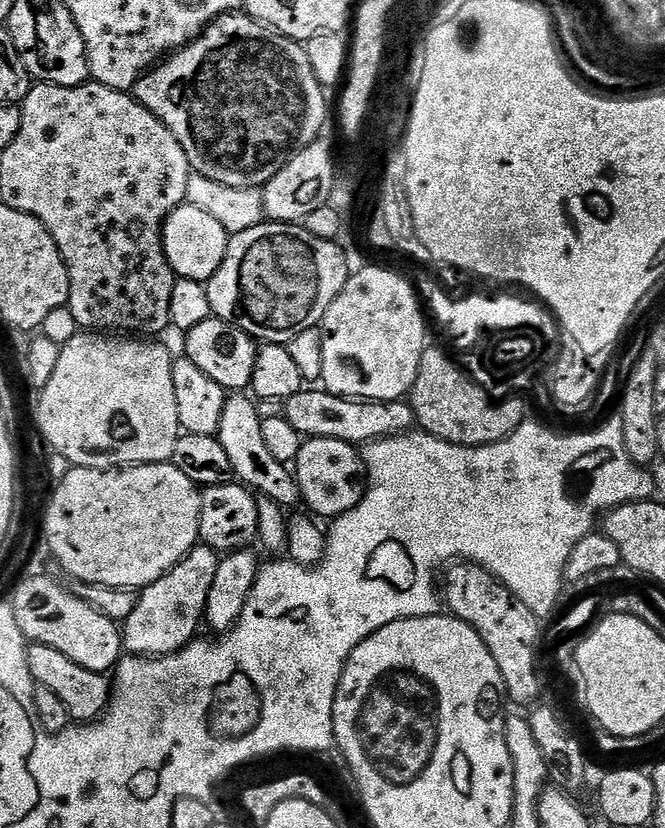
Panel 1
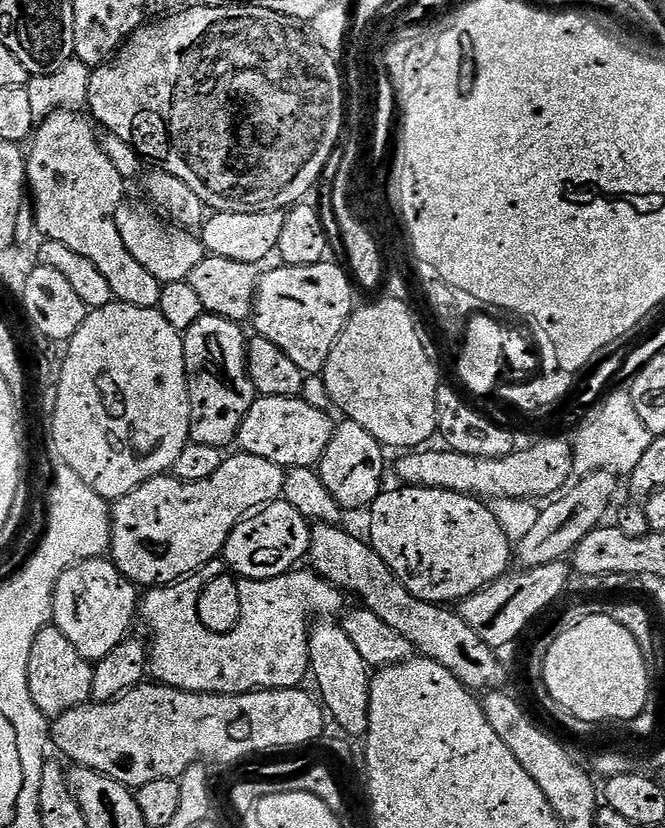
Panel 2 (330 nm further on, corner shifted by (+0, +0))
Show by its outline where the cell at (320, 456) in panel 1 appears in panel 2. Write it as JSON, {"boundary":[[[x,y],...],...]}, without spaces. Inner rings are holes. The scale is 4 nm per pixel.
{"boundary":[[[345,419],[335,425],[330,446],[322,454],[318,462],[318,471],[322,478],[322,486],[330,490],[334,502],[338,502],[341,509],[367,509],[379,498],[384,484],[384,455],[385,449],[370,434],[370,430],[362,430],[358,422]]]}

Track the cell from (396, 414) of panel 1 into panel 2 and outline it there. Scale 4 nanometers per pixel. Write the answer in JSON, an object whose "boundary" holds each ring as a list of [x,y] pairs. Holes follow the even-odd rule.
{"boundary":[[[260,396],[250,406],[246,418],[240,427],[238,437],[241,453],[266,458],[266,462],[274,462],[285,470],[290,468],[310,468],[322,458],[326,446],[330,446],[330,438],[334,431],[334,420],[322,409],[314,409],[306,401],[295,396]]]}

